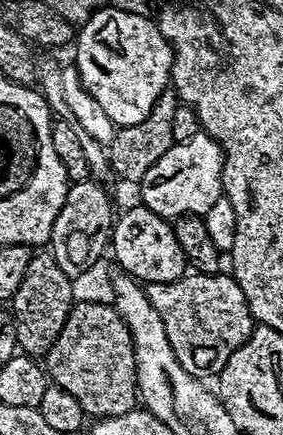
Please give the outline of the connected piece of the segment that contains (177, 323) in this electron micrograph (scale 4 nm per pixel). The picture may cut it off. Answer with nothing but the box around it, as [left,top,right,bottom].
[145,272,255,380]

